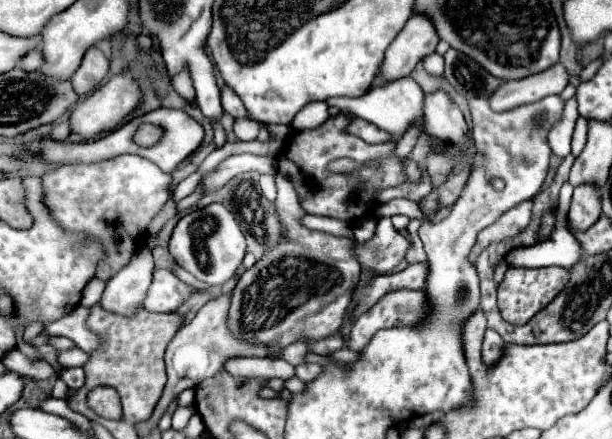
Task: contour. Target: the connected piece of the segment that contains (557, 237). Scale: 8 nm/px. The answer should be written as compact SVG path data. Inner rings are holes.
M564 182L562 190L560 190L560 200L558 200L556 228L554 228L550 240L546 240L542 244L534 244L526 250L522 250L522 248L512 250L510 254L506 254L508 266L528 266L528 268L562 266L562 268L570 270L582 260L582 248L578 246L578 240L566 228L572 190L574 190L572 184Z

